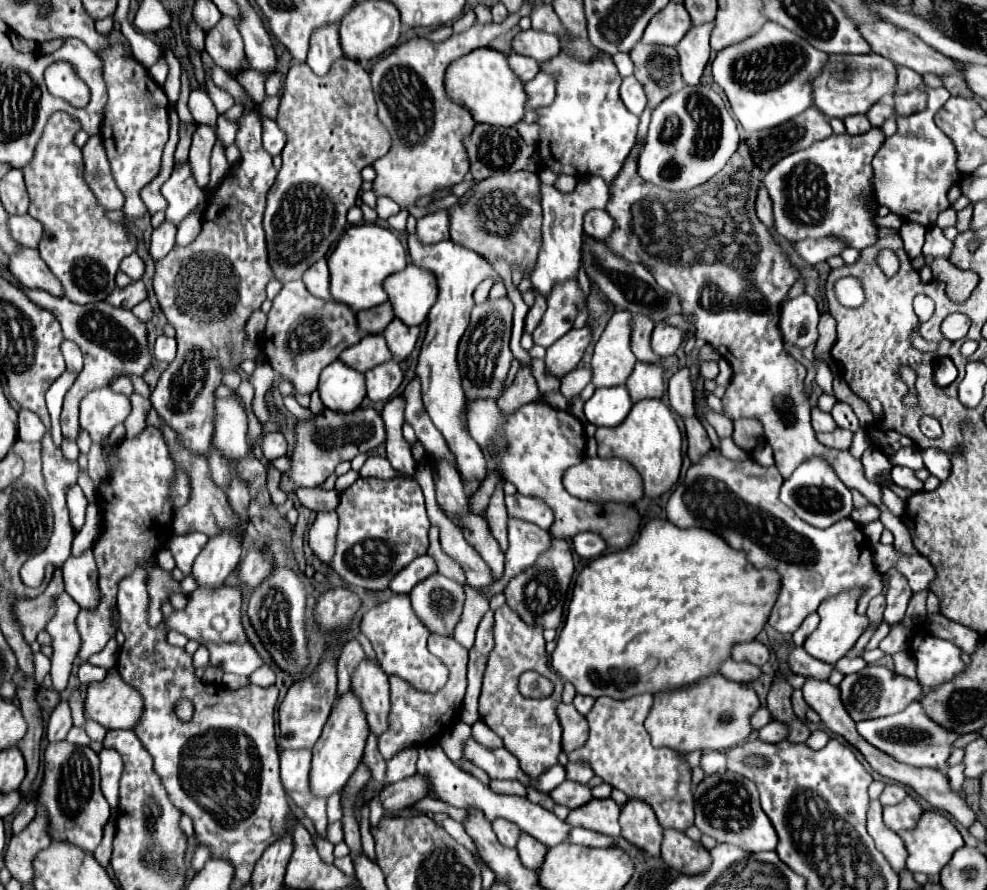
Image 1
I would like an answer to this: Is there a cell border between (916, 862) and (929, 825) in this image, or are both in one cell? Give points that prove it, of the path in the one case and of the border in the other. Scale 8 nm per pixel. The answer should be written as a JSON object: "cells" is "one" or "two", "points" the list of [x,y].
{"cells":"one","points":[[919,844]]}

